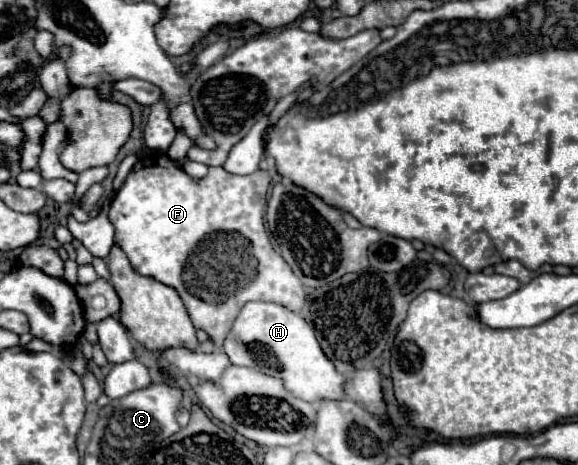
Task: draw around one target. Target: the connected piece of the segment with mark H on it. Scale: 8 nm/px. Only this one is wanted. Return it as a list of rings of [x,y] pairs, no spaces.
[[[262,301],[246,303],[222,349],[234,365],[252,367],[264,375],[282,379],[286,391],[302,401],[316,403],[318,399],[346,399],[346,395],[342,395],[342,379],[346,377],[338,373],[334,363],[324,355],[314,329],[304,321],[304,317],[282,305]]]

